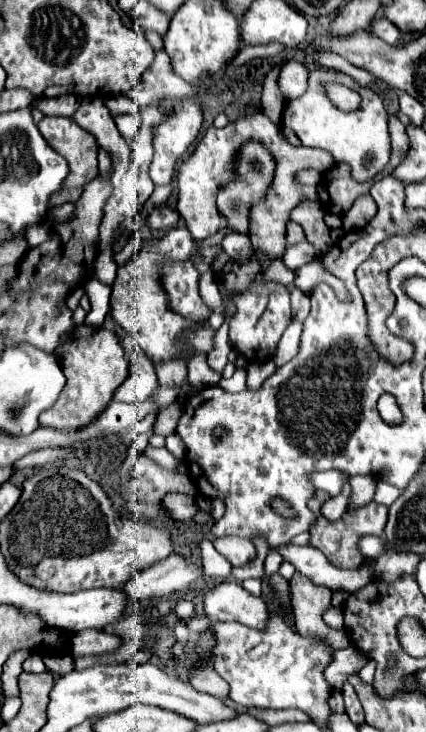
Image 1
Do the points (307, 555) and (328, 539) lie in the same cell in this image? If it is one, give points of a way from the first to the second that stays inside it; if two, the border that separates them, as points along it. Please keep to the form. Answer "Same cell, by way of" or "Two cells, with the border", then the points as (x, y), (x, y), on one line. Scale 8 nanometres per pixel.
Two cells, with the border (310, 544), (315, 546), (315, 548), (319, 548), (327, 556), (331, 564), (342, 569), (355, 569), (360, 566), (360, 563), (365, 563), (367, 560)

